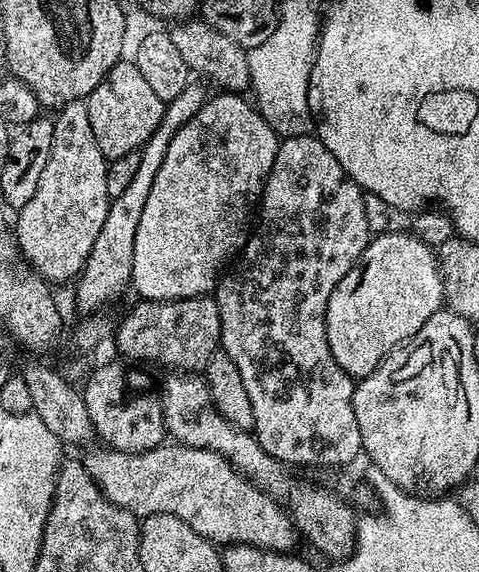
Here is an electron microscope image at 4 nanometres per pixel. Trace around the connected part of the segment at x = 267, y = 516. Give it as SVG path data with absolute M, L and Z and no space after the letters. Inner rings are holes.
M163 445L144 453L90 451L84 462L94 483L120 509L145 517L168 513L192 525L200 537L215 545L243 543L265 551L290 553L300 543L298 528L290 512L270 495L252 489L252 484L238 468L220 453L208 449Z

